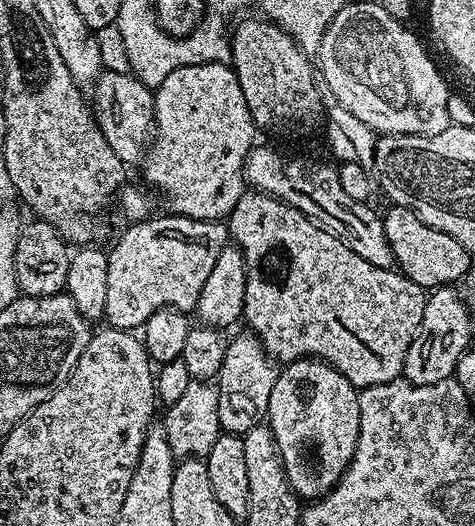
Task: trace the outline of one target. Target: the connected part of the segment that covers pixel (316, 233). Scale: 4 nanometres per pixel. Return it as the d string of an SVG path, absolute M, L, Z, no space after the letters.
M245 190L226 226L235 246L244 254L244 272L248 275L242 319L248 322L247 330L260 340L269 359L280 365L309 357L321 360L357 389L403 376L406 353L422 321L425 288L414 285L399 270L362 261L335 233L303 215L297 207L263 191Z

